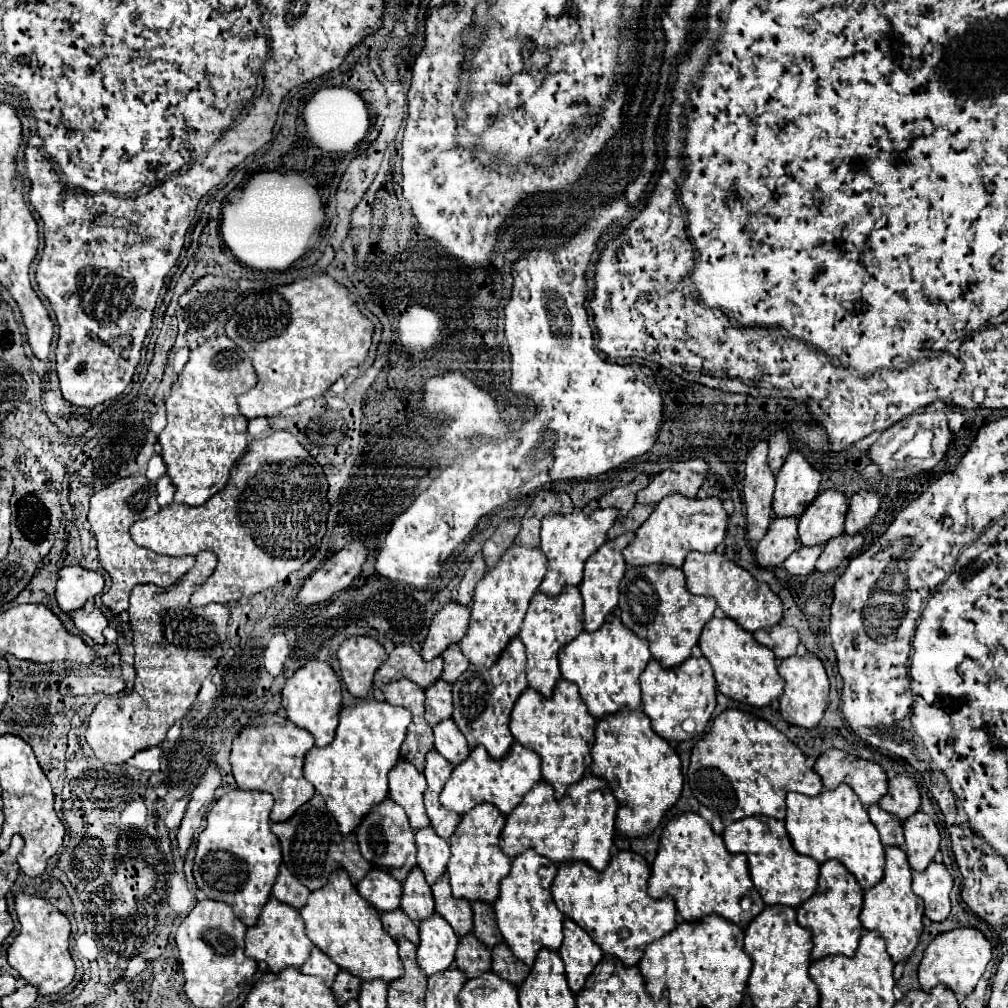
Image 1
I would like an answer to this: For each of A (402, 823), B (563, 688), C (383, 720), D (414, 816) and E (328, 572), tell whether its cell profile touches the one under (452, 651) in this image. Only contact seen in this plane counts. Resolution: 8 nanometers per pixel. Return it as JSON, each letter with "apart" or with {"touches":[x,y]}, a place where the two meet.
{"A":"apart","B":"apart","C":"apart","D":"apart","E":"apart"}

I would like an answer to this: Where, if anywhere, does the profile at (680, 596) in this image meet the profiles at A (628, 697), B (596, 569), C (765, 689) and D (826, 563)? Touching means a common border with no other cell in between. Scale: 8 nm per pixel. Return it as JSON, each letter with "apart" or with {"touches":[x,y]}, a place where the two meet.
{"A":{"touches":[635,632]},"B":{"touches":[619,586]},"C":{"touches":[702,629]},"D":"apart"}

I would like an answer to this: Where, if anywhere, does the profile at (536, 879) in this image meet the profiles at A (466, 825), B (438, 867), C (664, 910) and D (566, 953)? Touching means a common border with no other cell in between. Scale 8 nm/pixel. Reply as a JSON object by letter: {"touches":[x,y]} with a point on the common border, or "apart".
{"A":{"touches":[501,880]},"B":"apart","C":{"touches":[553,897]},"D":{"touches":[562,934]}}

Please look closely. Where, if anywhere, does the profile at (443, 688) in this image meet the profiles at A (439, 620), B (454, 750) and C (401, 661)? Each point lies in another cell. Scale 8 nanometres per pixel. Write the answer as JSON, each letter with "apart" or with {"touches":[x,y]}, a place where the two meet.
{"A":"apart","B":{"touches":[441,719]},"C":{"touches":[433,682]}}

